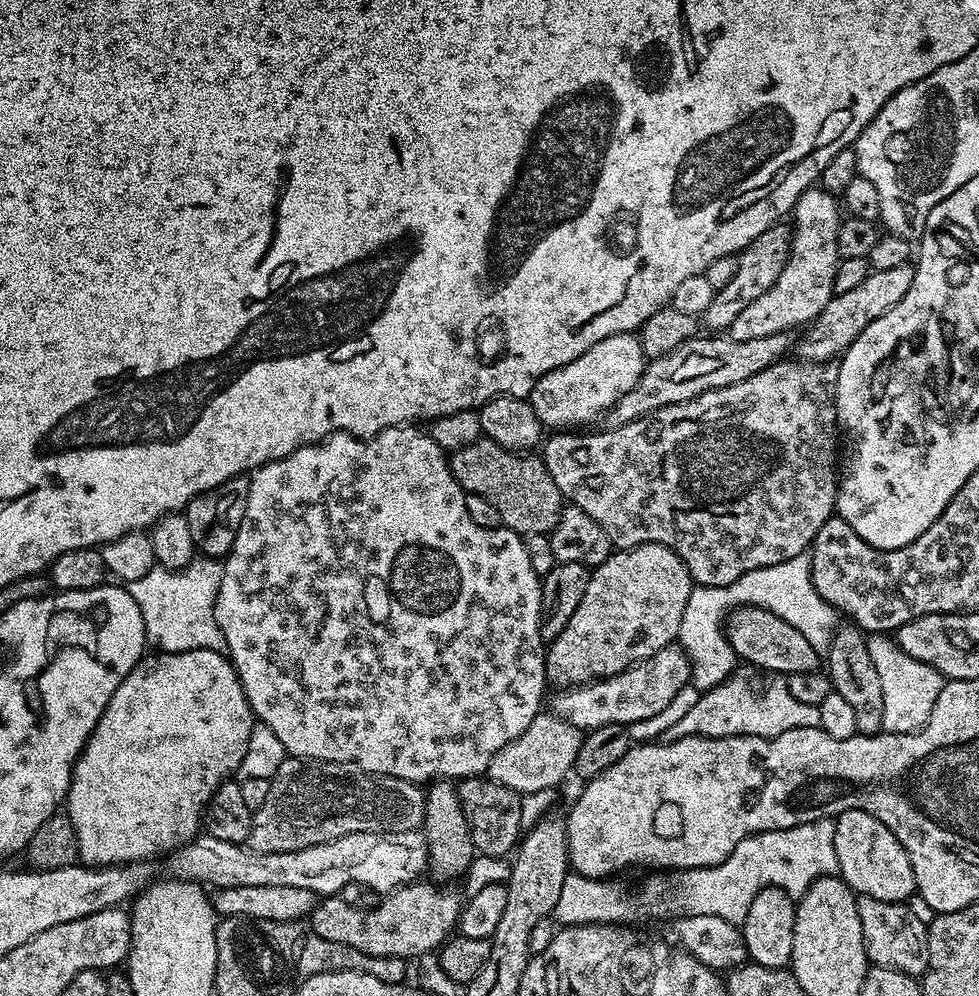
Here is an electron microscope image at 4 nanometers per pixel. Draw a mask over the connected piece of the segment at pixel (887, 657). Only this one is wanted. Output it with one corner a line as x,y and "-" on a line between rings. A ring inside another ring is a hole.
884,634
868,636
870,658
874,658
874,670
878,670
878,678
882,678
882,722
886,732
916,732
923,728
934,710
934,702
938,702
938,694
942,694
946,678
934,666
926,662
918,662
918,658
910,658
896,644
895,639

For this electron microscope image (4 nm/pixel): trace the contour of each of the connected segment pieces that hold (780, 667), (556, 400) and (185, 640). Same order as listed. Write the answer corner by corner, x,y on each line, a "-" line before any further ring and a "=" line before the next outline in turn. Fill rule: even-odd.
741,606
735,608
726,621
726,635
737,657
756,668
765,668
768,674
791,674
793,672
815,672
821,667
822,656
790,626
782,622
778,614
765,608
=
623,332
602,338
590,350
578,354
574,362
566,362
558,370
550,370
535,383
528,397
529,404
541,424
548,430
572,430
578,425
599,421
624,394
630,394
642,378
646,357
639,335
=
195,557
186,567
170,571
159,566
128,584
127,590
142,612
145,641
160,652
208,649
224,652
225,635
216,618
217,592
223,565
213,557

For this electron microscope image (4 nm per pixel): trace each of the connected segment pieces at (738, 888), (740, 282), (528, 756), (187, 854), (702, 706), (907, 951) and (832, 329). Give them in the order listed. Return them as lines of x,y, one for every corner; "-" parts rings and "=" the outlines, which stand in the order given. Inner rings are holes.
825,818
806,822
802,826
794,826
790,830
770,830
760,832
756,836
747,836
730,854
730,858
719,862
709,863
707,866
698,868
685,868
677,871
669,881
664,874
654,874
646,881
637,892
628,893
622,885
612,885
604,882
596,888
596,880
592,888
588,888
588,900
580,904
580,916
584,916
584,924
615,924
623,925
623,920
644,920
647,916
701,916
710,914
714,918
726,918
731,924
743,925
746,914
750,910
750,902
763,888
781,888
786,890
789,896
799,898
804,891
818,878
823,876
835,876
840,871
838,866
838,854
834,854
834,830
835,819
=
777,222
772,227
766,229
762,234
758,234
758,238
754,238
754,242
750,242
745,246
743,252
739,253
740,261
738,262
738,270
734,273
732,279
727,286
722,286
715,294
710,302
710,306
706,306
702,317
704,324
709,333
724,334
729,331
734,322
734,318
738,318
738,314
742,314
742,310
746,310
746,306
750,306
750,302
755,302
757,298
762,298
762,294
766,294
766,290
770,290
770,286
774,286
774,282
778,282
778,274
782,274
782,266
788,261
788,255
792,249
793,233
790,231
787,223
=
550,712
541,713
530,722
530,726
526,726
526,730
522,730
522,734
518,734
518,738
514,738
514,742
502,746
502,750
494,754
486,773
487,779
521,794
555,789
575,769
583,737
583,731
568,720
=
423,831
414,832
359,832
346,834
337,840
331,840
318,846
306,846
302,850
289,852
254,852
244,844
222,842
207,834
198,834
181,848
167,853
167,875
181,880
190,880
201,886
213,884
213,889
233,888
234,886
302,886
315,892
317,897
335,896
343,893
343,888
351,884
361,884
364,888
373,888
379,894
393,892
404,884
419,881
428,868
428,838
=
743,670
732,673
718,686
705,689
686,713
661,732
659,743
669,744
688,736
776,737
790,729
819,727
821,712
817,705
798,701
790,693
783,677
776,676
769,680
772,681
763,691
754,690
750,686
748,673
=
857,895
858,918
862,918
862,934
869,961
878,968
896,968
908,976
923,977
928,969
928,925
918,922
907,903
891,904
869,896
=
911,263
902,266
894,266
891,270
869,271
866,282
862,282
855,290
850,290
847,294
833,296
832,300
819,314
815,320
807,327
804,341
800,344
799,359
804,362
832,362
844,355
846,349
886,310
890,310
902,298
906,298
906,290
914,282
915,267

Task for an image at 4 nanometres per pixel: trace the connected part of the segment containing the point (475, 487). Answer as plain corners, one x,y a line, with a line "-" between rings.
481,438
475,440
470,446
462,446
458,451
451,453
450,463
454,478
464,487
465,493
478,494
486,498
486,502
491,502
498,509
501,525
512,532
519,532
524,536
539,532
549,535
557,525
558,518
561,517
561,510
566,506
564,496
558,490
554,478
546,470
543,459
539,455
517,454
498,446
493,440

